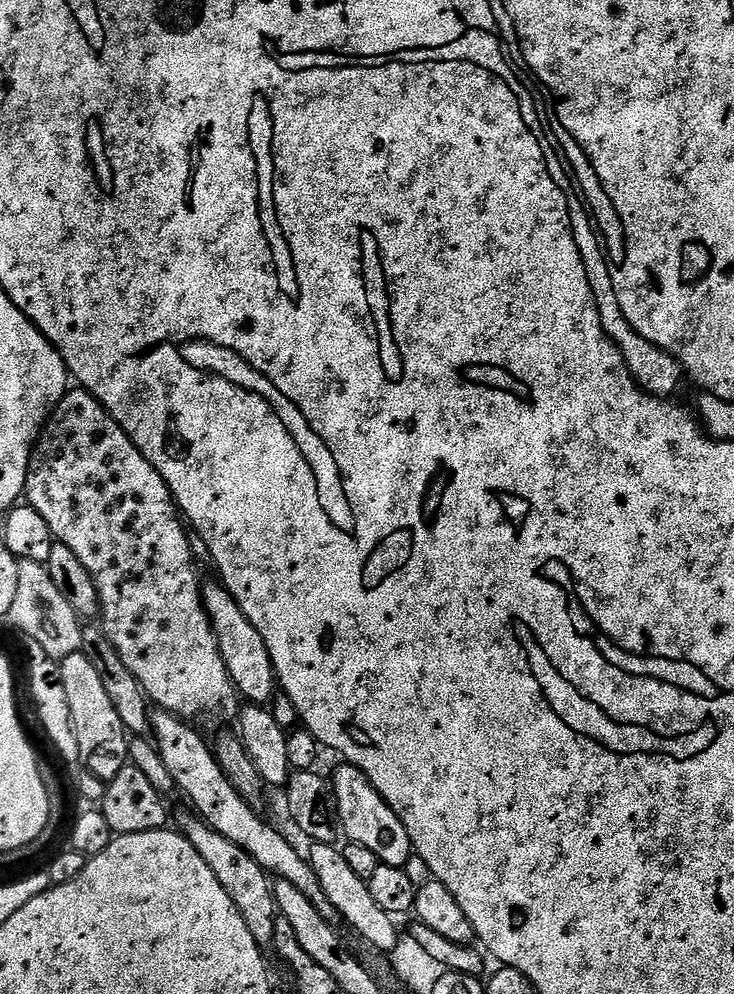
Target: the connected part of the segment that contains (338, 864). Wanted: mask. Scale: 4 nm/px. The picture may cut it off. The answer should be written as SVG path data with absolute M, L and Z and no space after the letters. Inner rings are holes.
M313 843L308 853L308 861L315 872L315 876L322 883L327 898L333 903L337 915L353 928L353 930L372 947L390 954L400 939L394 924L395 919L384 910L379 909L378 904L370 895L367 881L358 878L354 870L346 863L343 851L331 844Z

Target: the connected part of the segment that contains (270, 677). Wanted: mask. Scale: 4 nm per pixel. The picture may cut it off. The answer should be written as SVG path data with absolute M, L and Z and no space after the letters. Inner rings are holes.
M216 584L203 585L204 608L208 611L208 619L212 621L212 629L218 638L218 650L222 654L228 676L232 679L232 687L243 699L244 696L248 699L249 705L267 705L273 699L278 681L276 671L272 669L272 659L266 650L266 642L262 642L262 634L254 630L254 626L246 618L246 614L242 614L228 589Z

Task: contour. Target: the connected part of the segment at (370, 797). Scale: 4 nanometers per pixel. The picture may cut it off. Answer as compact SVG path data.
M347 762L341 765L341 768L330 776L334 815L341 833L345 837L348 836L347 839L351 843L366 846L366 850L378 854L381 864L403 868L407 860L414 855L410 834L406 834L406 826L402 826L398 814L390 810L390 806L380 797L378 790L374 790L362 770Z

